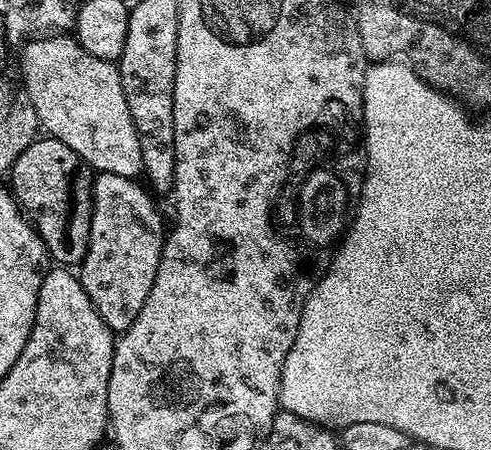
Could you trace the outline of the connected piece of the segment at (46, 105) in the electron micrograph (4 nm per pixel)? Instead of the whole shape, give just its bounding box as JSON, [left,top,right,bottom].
[20,33,143,179]

